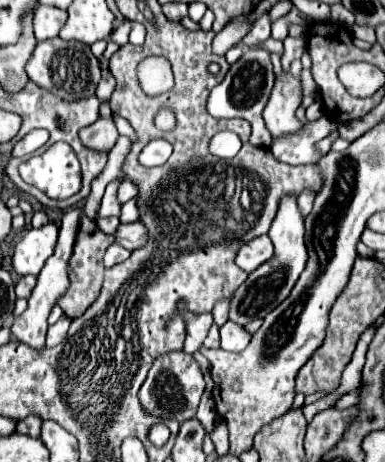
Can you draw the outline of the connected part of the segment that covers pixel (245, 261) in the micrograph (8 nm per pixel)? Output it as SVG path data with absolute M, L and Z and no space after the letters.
M258 236L246 244L240 246L238 254L236 254L236 264L246 270L246 272L254 272L260 264L264 264L266 260L272 258L272 242L268 236Z

